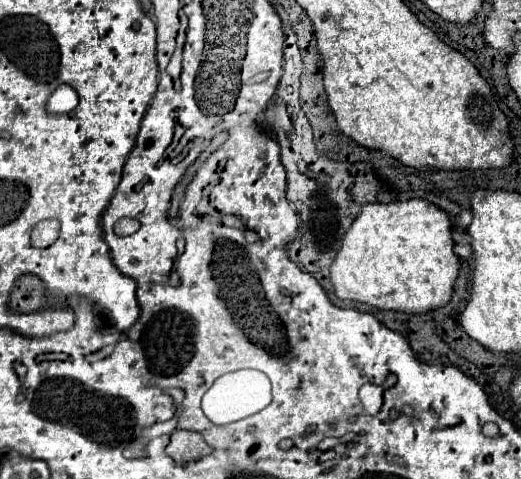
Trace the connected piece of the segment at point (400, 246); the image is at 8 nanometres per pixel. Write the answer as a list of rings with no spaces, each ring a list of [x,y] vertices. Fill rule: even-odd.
[[[411,197],[391,203],[365,203],[351,227],[345,231],[345,237],[341,237],[341,247],[329,269],[329,279],[339,299],[351,299],[379,309],[427,313],[449,303],[457,273],[459,259],[453,253],[449,215],[425,199]]]

